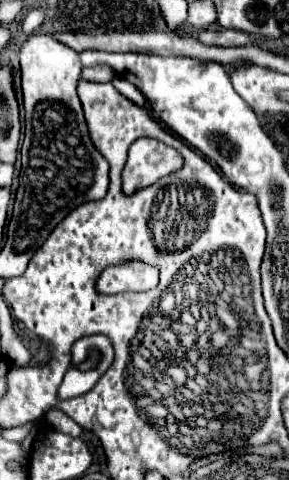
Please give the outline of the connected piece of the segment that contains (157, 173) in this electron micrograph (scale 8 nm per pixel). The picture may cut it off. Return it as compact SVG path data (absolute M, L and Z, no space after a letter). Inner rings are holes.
M137 139L129 147L129 159L123 167L123 193L133 195L135 191L145 189L161 177L177 171L181 165L183 159L173 147L157 139Z

